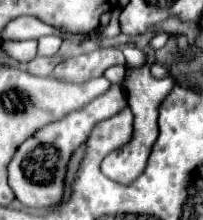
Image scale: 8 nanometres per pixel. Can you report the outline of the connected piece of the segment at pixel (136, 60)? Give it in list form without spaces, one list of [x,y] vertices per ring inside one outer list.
[[[126,47],[124,57],[126,57],[130,67],[140,67],[144,63],[144,53],[138,47]]]

